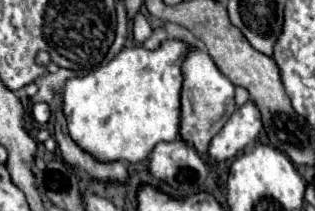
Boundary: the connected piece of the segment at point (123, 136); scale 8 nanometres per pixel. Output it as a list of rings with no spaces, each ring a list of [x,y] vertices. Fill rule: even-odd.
[[[164,40],[154,52],[132,46],[94,72],[72,78],[62,92],[62,112],[72,140],[98,162],[136,164],[150,156],[158,142],[178,136],[178,92],[182,90],[182,60],[188,44]]]

